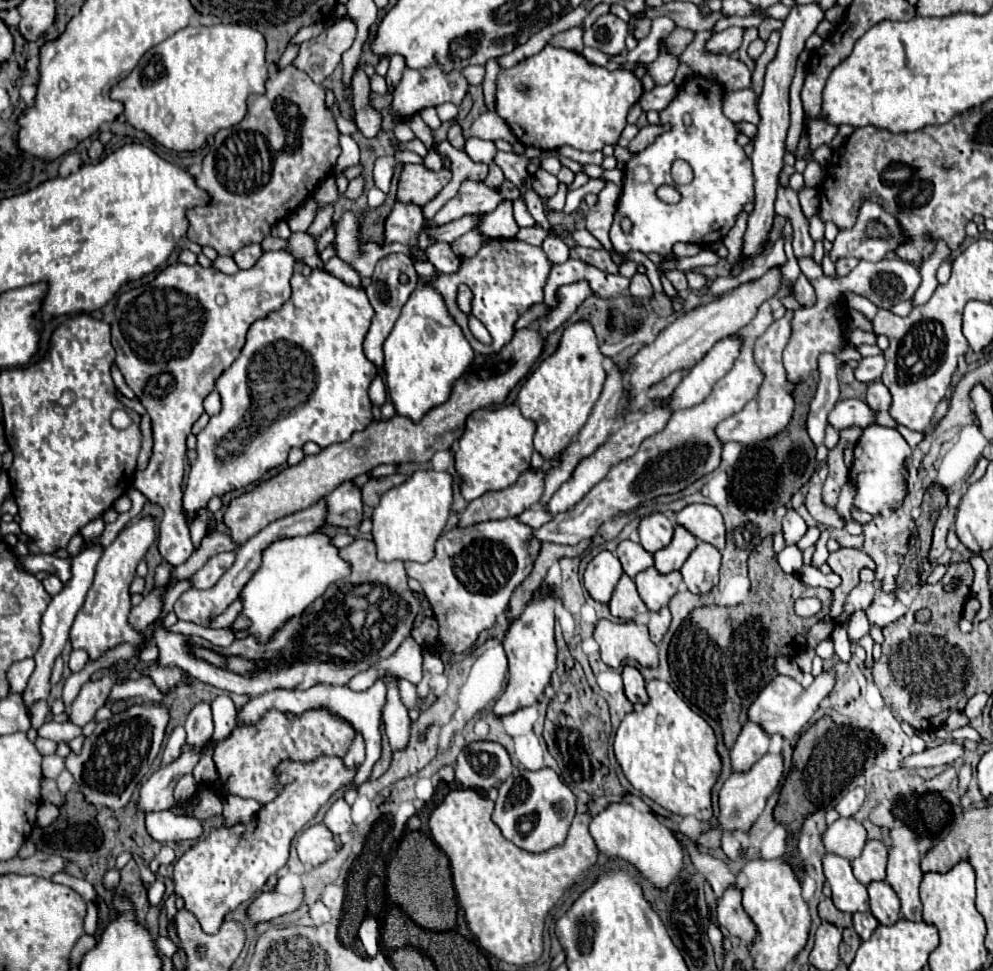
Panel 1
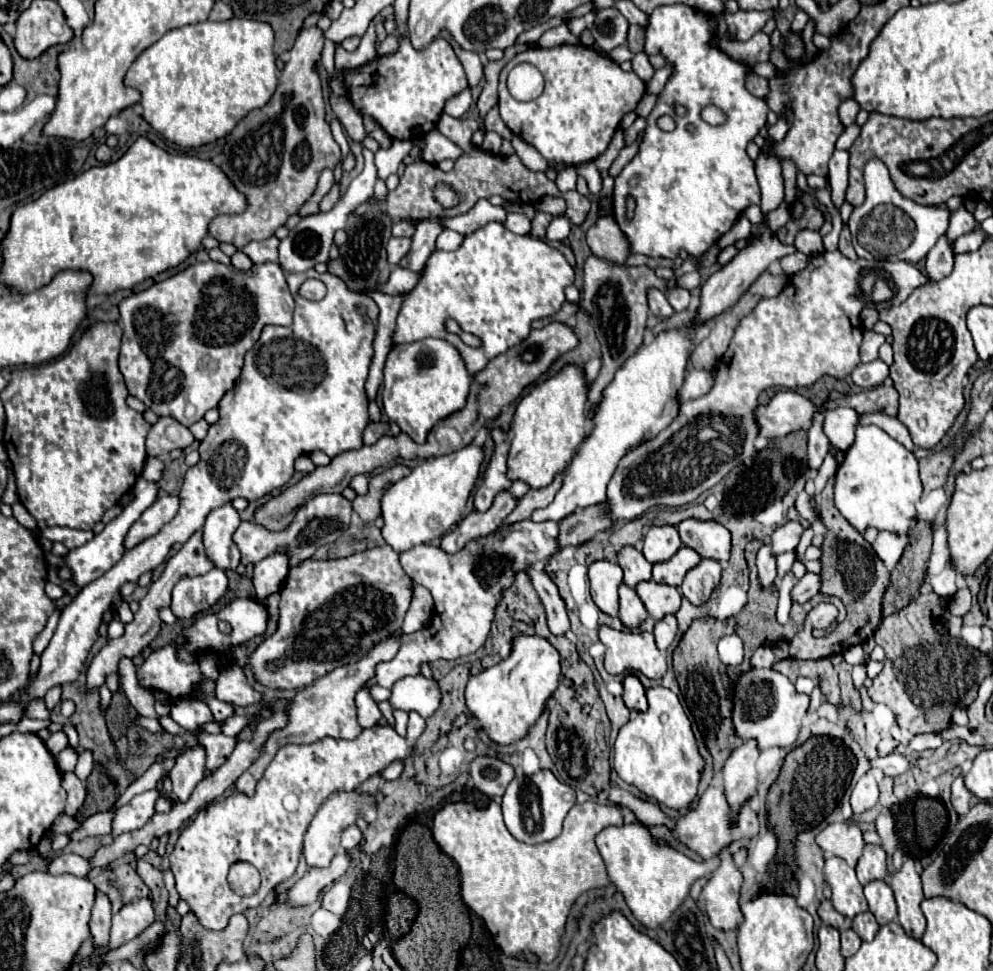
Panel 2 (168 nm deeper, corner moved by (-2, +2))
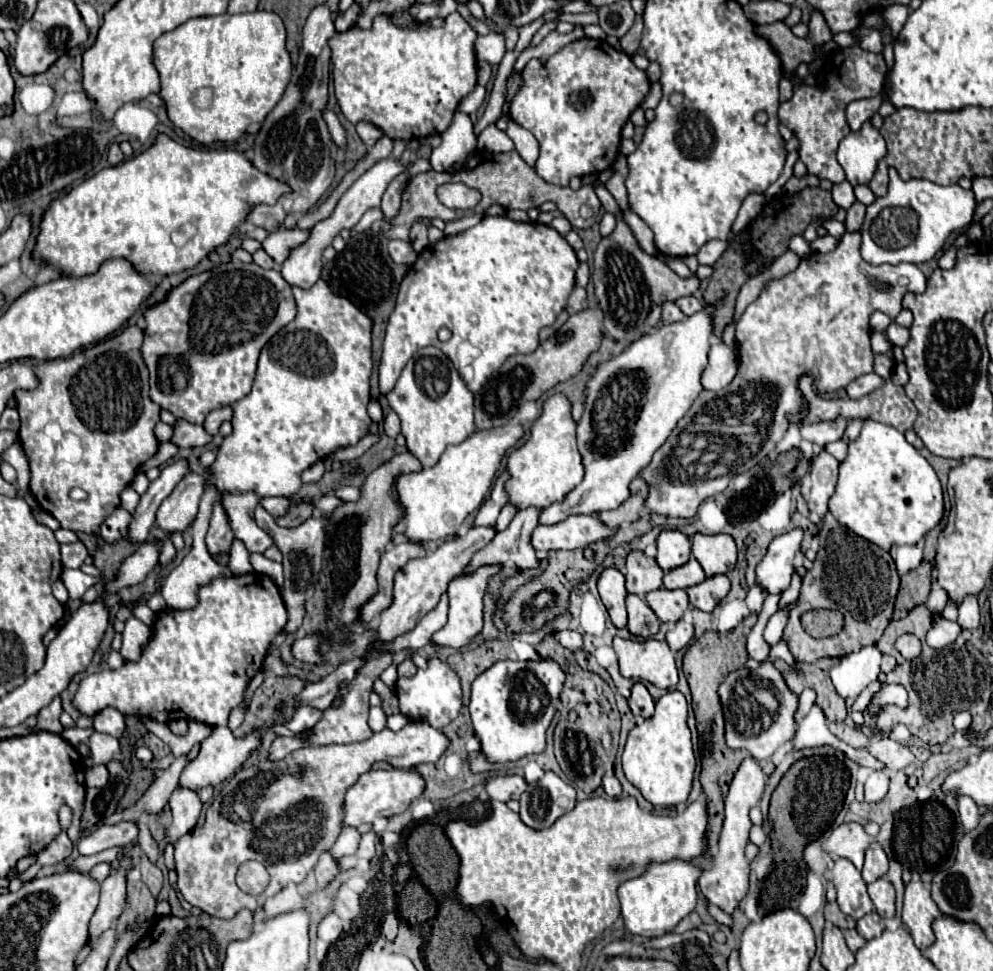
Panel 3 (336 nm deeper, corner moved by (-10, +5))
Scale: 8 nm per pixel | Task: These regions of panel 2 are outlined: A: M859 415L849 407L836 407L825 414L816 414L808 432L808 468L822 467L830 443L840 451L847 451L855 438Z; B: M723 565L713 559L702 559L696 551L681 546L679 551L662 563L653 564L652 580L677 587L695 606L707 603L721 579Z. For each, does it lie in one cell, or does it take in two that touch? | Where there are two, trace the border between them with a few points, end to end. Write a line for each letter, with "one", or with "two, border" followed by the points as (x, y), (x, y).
A: two, border (824, 414), (821, 421), (821, 429), (830, 442)
B: two, border (701, 558), (684, 576), (679, 588)

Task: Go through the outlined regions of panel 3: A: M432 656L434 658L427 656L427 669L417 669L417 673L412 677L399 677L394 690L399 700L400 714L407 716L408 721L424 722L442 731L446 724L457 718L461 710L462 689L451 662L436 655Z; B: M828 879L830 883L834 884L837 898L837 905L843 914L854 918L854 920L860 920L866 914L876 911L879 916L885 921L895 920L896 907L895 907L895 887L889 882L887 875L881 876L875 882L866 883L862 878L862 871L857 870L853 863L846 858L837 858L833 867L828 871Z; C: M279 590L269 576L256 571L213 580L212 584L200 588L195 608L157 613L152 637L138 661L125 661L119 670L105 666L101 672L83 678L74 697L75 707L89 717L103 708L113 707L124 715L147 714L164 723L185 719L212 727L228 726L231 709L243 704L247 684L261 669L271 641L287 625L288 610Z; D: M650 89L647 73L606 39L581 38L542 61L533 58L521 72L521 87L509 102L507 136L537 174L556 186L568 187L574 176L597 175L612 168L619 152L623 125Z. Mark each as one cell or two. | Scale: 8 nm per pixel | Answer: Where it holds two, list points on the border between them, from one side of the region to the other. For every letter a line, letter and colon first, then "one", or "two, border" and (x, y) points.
A: one
B: two, border (868, 883), (866, 886), (867, 893), (874, 910)
C: one
D: two, border (510, 119), (524, 127), (537, 141), (539, 154), (534, 166)

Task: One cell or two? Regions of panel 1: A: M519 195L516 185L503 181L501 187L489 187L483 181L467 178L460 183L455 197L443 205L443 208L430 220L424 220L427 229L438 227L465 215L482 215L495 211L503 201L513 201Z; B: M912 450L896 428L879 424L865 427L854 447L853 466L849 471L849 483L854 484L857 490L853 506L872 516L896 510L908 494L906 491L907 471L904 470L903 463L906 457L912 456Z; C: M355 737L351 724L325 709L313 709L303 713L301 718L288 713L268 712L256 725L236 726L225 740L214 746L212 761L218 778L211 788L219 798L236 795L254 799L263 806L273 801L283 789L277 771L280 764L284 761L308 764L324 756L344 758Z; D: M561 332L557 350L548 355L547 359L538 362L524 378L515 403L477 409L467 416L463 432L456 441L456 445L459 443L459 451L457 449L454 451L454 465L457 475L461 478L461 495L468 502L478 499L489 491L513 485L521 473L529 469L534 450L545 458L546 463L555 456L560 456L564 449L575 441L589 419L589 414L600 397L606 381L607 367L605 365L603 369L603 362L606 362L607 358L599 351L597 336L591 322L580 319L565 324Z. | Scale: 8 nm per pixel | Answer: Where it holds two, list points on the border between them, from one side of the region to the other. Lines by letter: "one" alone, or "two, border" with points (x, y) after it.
A: one
B: one
C: one
D: two, border (516, 402), (515, 404), (518, 409), (535, 424), (532, 436), (534, 449)

